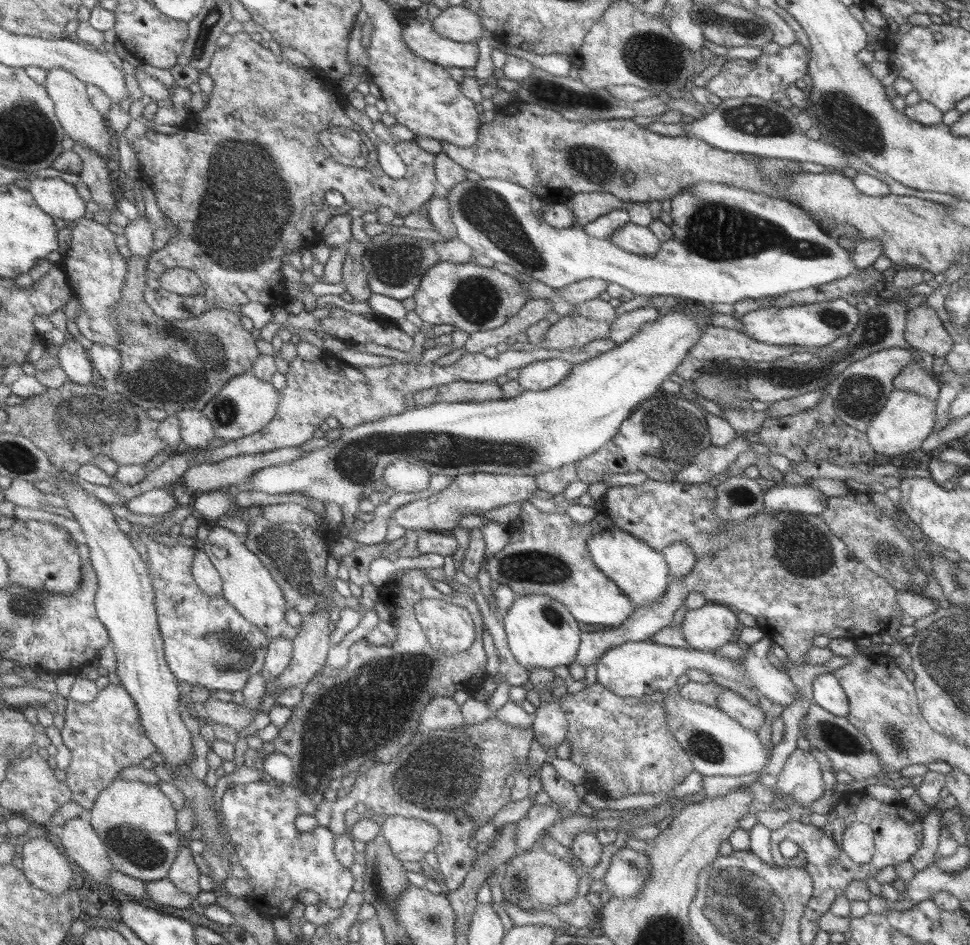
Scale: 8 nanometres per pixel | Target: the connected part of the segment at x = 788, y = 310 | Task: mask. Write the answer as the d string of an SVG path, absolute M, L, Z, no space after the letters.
M836 298L826 302L786 306L778 309L775 306L760 306L759 309L746 313L738 320L742 322L746 330L743 333L758 342L776 346L796 344L796 346L816 348L830 345L836 338L852 333L858 324L860 313L846 299Z

